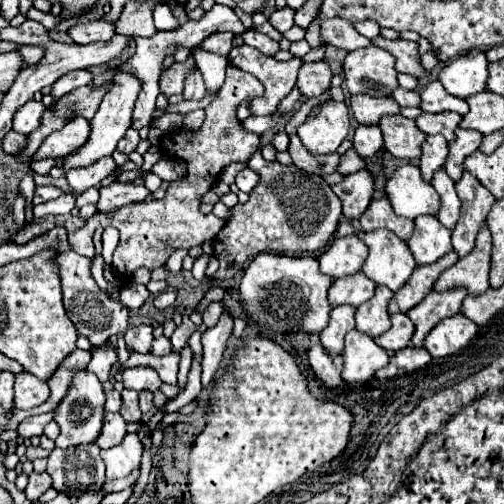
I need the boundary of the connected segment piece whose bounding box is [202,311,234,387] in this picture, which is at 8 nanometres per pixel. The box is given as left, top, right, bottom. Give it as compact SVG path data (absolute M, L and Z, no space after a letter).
M224 311L218 325L212 329L206 329L202 333L202 345L204 345L204 355L202 355L202 385L210 385L220 369L222 353L226 349L226 341L232 331L232 317Z

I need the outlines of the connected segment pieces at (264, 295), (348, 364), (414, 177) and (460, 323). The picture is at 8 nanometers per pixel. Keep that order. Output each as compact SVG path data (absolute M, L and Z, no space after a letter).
M260 253L248 265L240 283L240 301L248 321L256 321L266 327L270 335L304 331L320 333L328 321L332 307L328 305L326 293L332 285L328 275L318 271L314 257L286 257L276 253Z
M352 329L346 335L346 349L342 353L344 357L344 371L342 379L348 385L366 383L372 379L372 375L388 365L390 355L378 347L368 335Z
M402 165L388 179L388 199L396 215L416 219L420 215L436 215L440 211L440 197L430 183L420 177L416 165Z
M458 313L454 317L440 321L440 325L436 325L432 333L428 333L424 341L424 349L432 355L432 359L444 359L464 349L470 343L470 339L476 335L476 331L478 327Z

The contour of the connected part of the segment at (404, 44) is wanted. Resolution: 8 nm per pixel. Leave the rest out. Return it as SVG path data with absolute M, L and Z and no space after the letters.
M376 37L372 39L374 45L378 47L384 47L386 51L390 51L394 57L396 57L396 69L400 73L408 73L416 79L420 79L422 75L426 75L428 71L422 67L420 63L420 53L418 53L418 43L412 43L412 41L388 41L384 37Z

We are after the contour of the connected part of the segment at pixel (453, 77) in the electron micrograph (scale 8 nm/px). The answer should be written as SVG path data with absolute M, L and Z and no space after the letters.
M470 51L460 55L440 71L440 83L454 97L470 97L482 93L488 83L488 65L484 51Z

